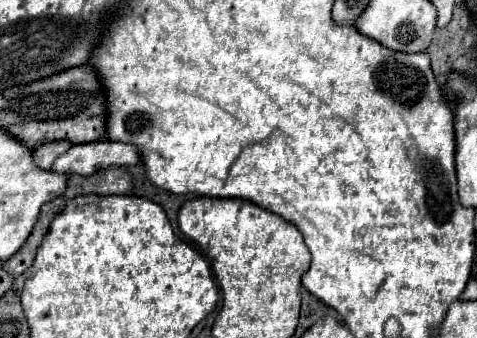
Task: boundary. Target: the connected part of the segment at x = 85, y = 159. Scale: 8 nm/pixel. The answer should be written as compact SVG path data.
M100 140L86 144L72 144L72 148L62 154L52 170L64 174L94 174L100 168L108 166L136 166L142 162L140 150L134 144L116 142L116 140Z

